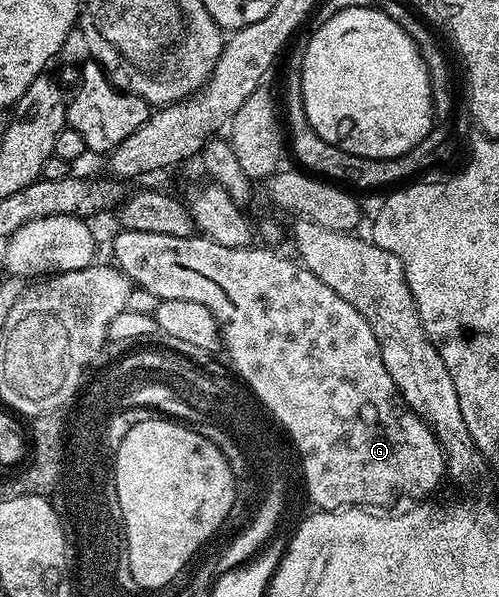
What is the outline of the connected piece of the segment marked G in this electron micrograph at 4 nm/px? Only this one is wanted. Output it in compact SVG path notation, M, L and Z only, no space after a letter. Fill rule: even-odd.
M117 230L116 240L112 243L112 255L114 258L115 266L119 267L127 279L132 280L133 284L141 291L149 291L154 293L156 300L162 299L177 299L178 301L198 301L198 305L206 305L206 309L210 309L210 313L215 317L216 324L220 326L220 338L222 340L223 350L228 350L228 355L232 358L232 363L236 366L238 374L244 378L244 383L249 392L259 401L260 405L266 409L270 409L279 415L280 422L288 424L288 427L292 428L292 433L296 435L297 443L300 443L300 447L304 448L305 453L308 455L308 483L311 483L311 494L309 500L311 504L322 511L329 511L330 509L338 509L339 507L367 507L369 509L375 508L376 503L384 503L387 499L392 499L395 495L420 495L416 497L428 497L432 490L439 485L440 482L445 482L446 468L444 466L444 450L440 447L439 441L436 439L436 434L425 425L422 420L414 414L413 411L409 411L406 404L404 404L404 398L398 393L398 389L394 385L394 381L390 381L390 373L386 373L386 365L382 365L382 353L378 349L378 341L374 341L374 332L370 330L370 325L366 325L366 317L362 317L362 313L358 313L358 309L354 309L354 305L349 305L348 302L342 301L342 297L338 297L338 293L334 293L334 289L330 289L330 285L326 285L322 281L318 281L318 277L314 277L314 273L310 273L310 269L306 269L303 263L297 261L295 258L287 259L284 255L279 255L276 249L269 249L264 245L253 245L251 247L239 247L238 249L230 249L226 245L218 245L214 241L203 237L170 237L165 234L159 233L144 233L144 232L132 232L127 230Z

